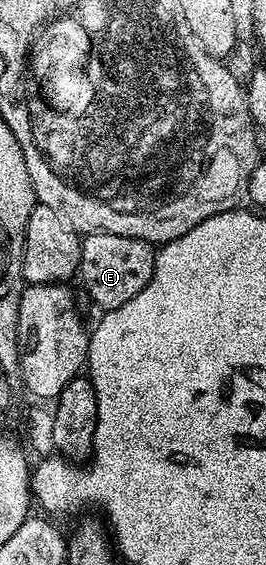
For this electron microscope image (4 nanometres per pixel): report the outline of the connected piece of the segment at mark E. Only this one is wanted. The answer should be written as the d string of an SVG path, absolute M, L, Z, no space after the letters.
M90 231L81 240L81 264L79 280L85 286L89 299L102 312L119 309L119 305L127 305L139 289L151 281L151 273L155 269L154 244L146 239L135 237L119 237L119 233L106 231Z

